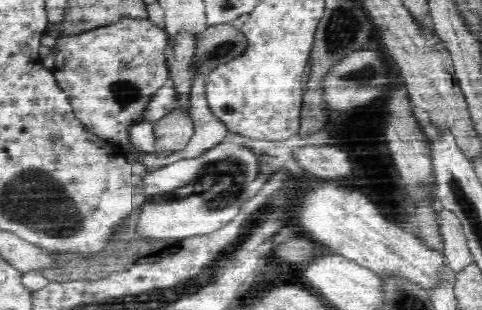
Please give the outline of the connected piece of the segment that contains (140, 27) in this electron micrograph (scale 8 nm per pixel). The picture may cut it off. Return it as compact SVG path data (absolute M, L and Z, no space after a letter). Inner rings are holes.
M123 17L113 24L105 24L100 27L81 32L77 36L65 36L55 39L57 52L54 65L50 70L53 71L57 79L58 86L70 101L72 110L81 121L86 132L101 136L102 139L109 140L114 147L121 150L132 149L133 152L126 155L126 159L134 164L142 164L142 151L134 148L129 140L128 129L142 122L142 116L146 111L146 105L152 101L154 93L164 86L170 73L169 54L176 39L172 37L166 28L159 24L154 24L148 18L132 19Z

